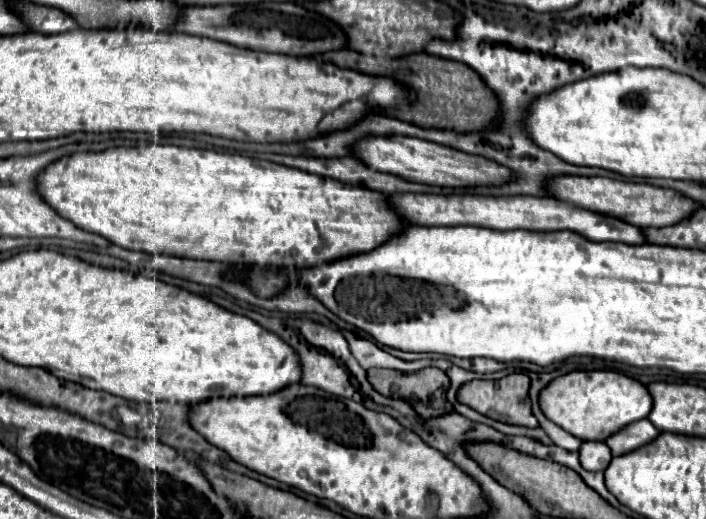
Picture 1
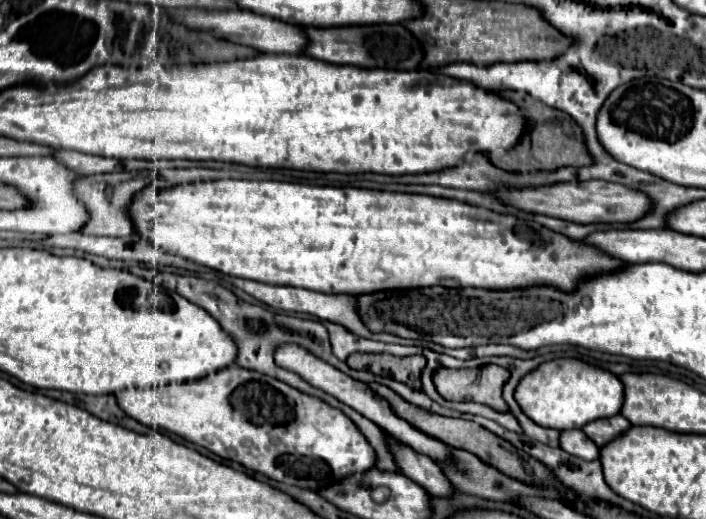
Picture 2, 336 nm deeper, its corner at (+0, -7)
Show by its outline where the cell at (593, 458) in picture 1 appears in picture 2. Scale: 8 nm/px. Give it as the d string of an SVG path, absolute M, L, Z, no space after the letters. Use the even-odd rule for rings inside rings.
M562 431L560 433L560 447L580 459L594 461L600 457L600 449L582 433L582 431Z

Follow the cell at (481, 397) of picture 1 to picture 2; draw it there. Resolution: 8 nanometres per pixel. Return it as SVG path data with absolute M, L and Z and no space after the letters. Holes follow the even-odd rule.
M482 365L476 369L438 367L434 385L448 401L476 401L496 411L508 411L502 399L502 387L510 373L498 365Z

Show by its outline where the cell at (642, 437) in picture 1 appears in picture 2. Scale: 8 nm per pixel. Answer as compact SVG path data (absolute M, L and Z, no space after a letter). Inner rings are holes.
M616 415L616 417L608 417L608 419L596 419L596 423L588 423L588 427L584 427L584 433L598 447L604 447L608 441L612 441L614 437L624 433L628 427L630 427L628 419L622 415Z

